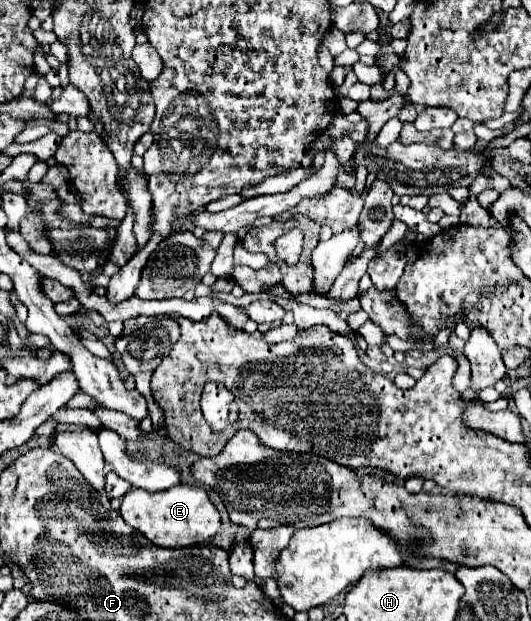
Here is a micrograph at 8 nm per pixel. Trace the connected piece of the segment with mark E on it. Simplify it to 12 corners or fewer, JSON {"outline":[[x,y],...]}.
{"outline":[[131,489],[121,517],[157,547],[193,547],[221,527],[207,491]]}

